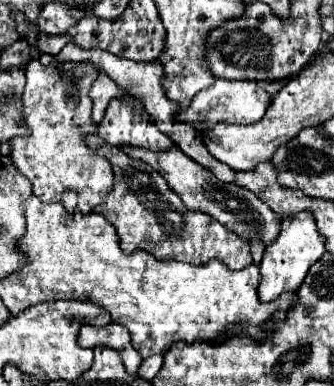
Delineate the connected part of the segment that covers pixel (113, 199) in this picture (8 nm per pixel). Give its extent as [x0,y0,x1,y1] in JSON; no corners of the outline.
[83,133,253,269]

